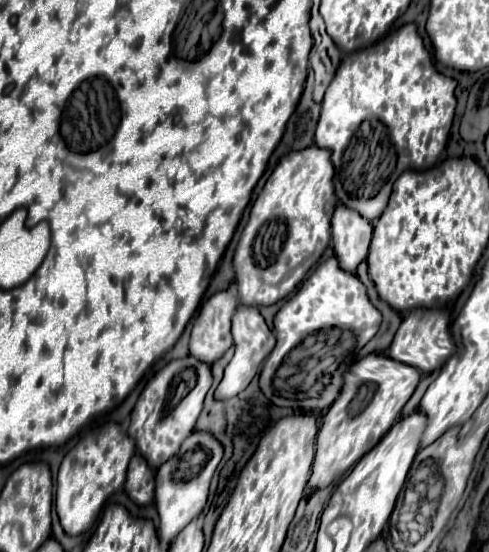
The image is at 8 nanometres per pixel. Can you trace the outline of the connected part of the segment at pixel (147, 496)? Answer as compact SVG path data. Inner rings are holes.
M135 453L131 459L131 467L127 471L127 481L125 481L125 493L141 507L149 505L153 501L153 491L155 491L155 473L151 467L147 467L147 461Z

